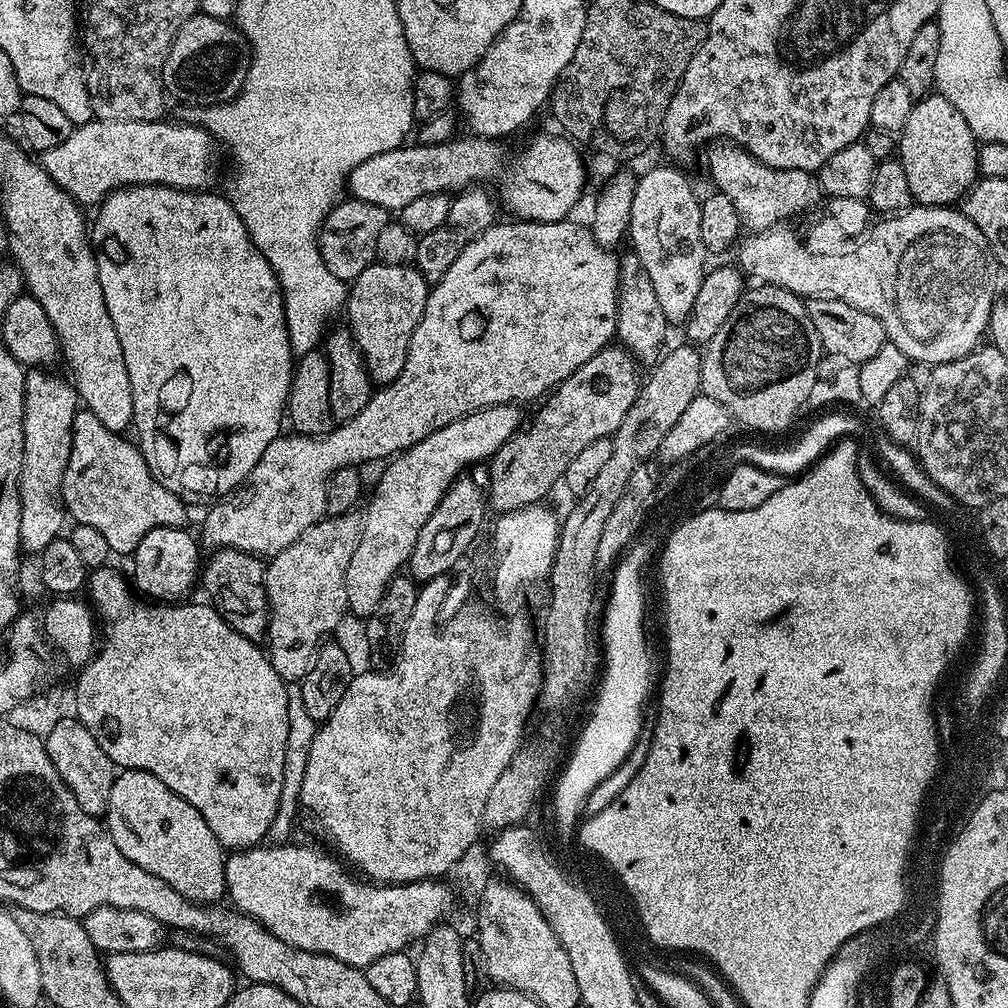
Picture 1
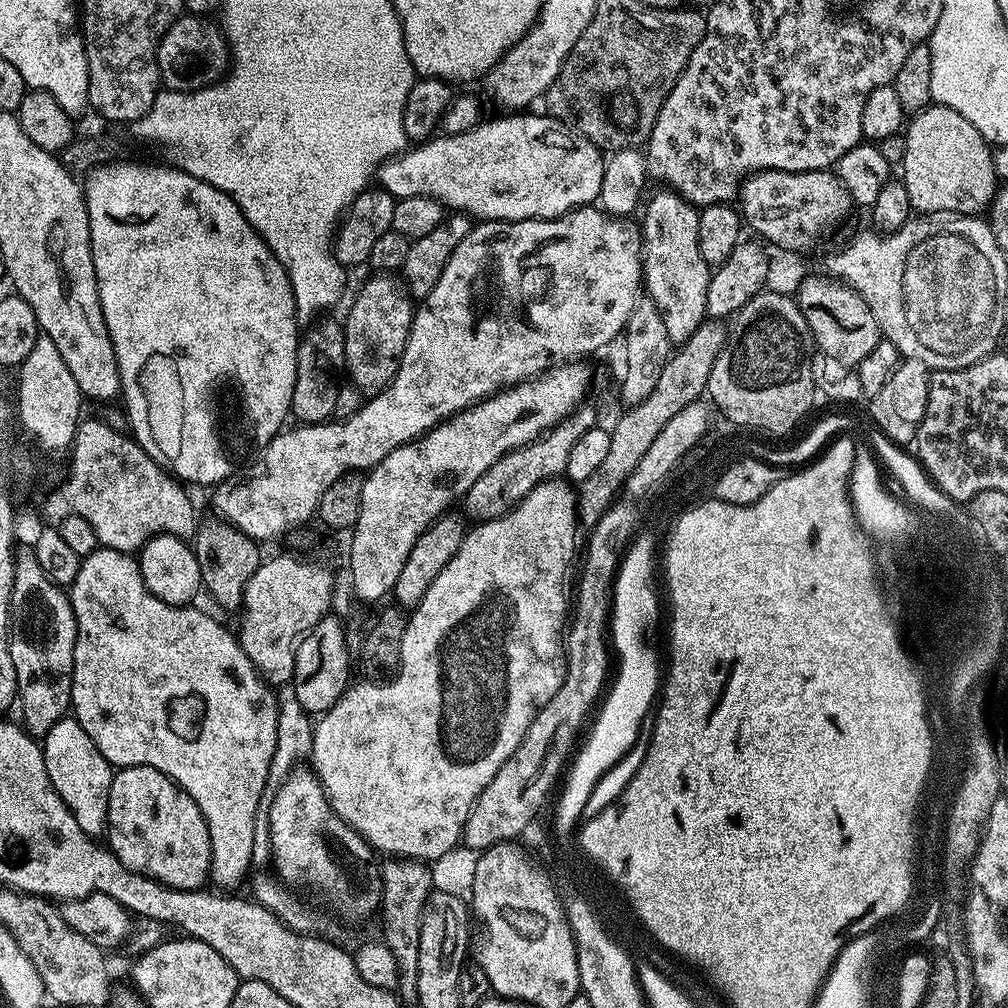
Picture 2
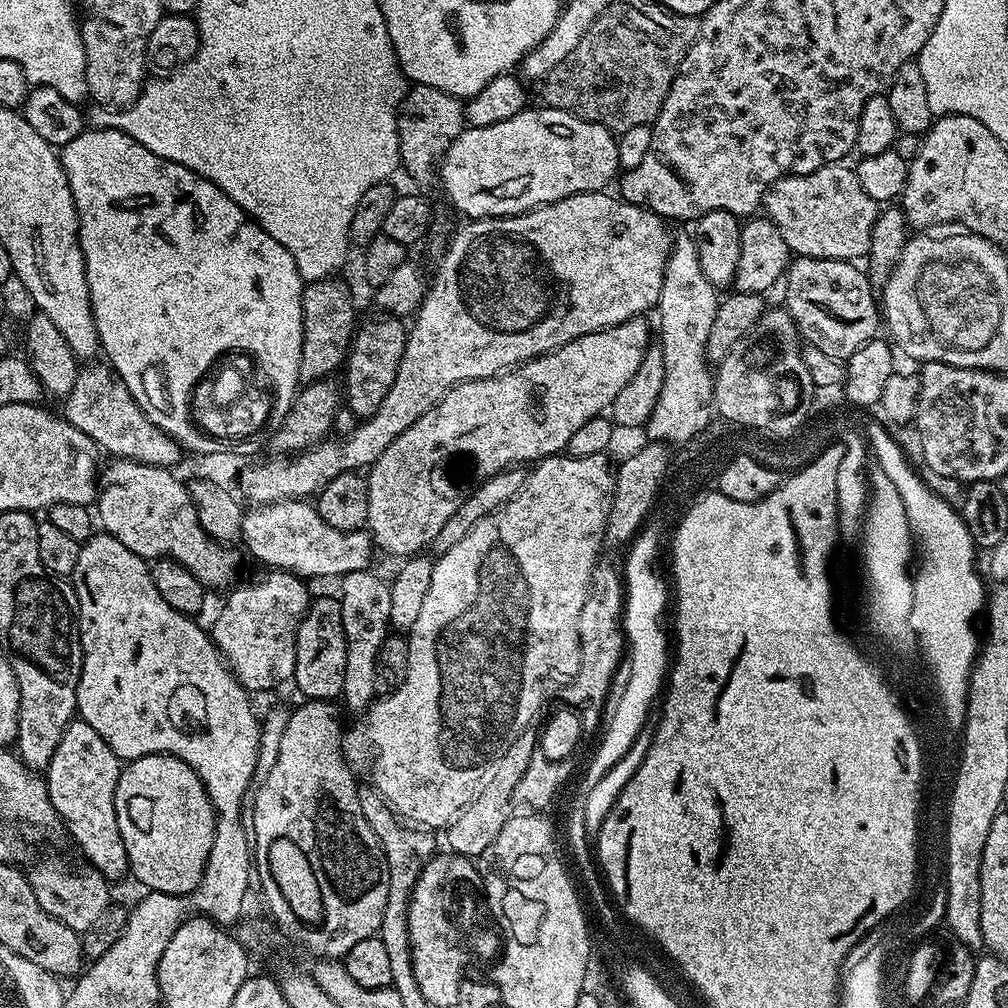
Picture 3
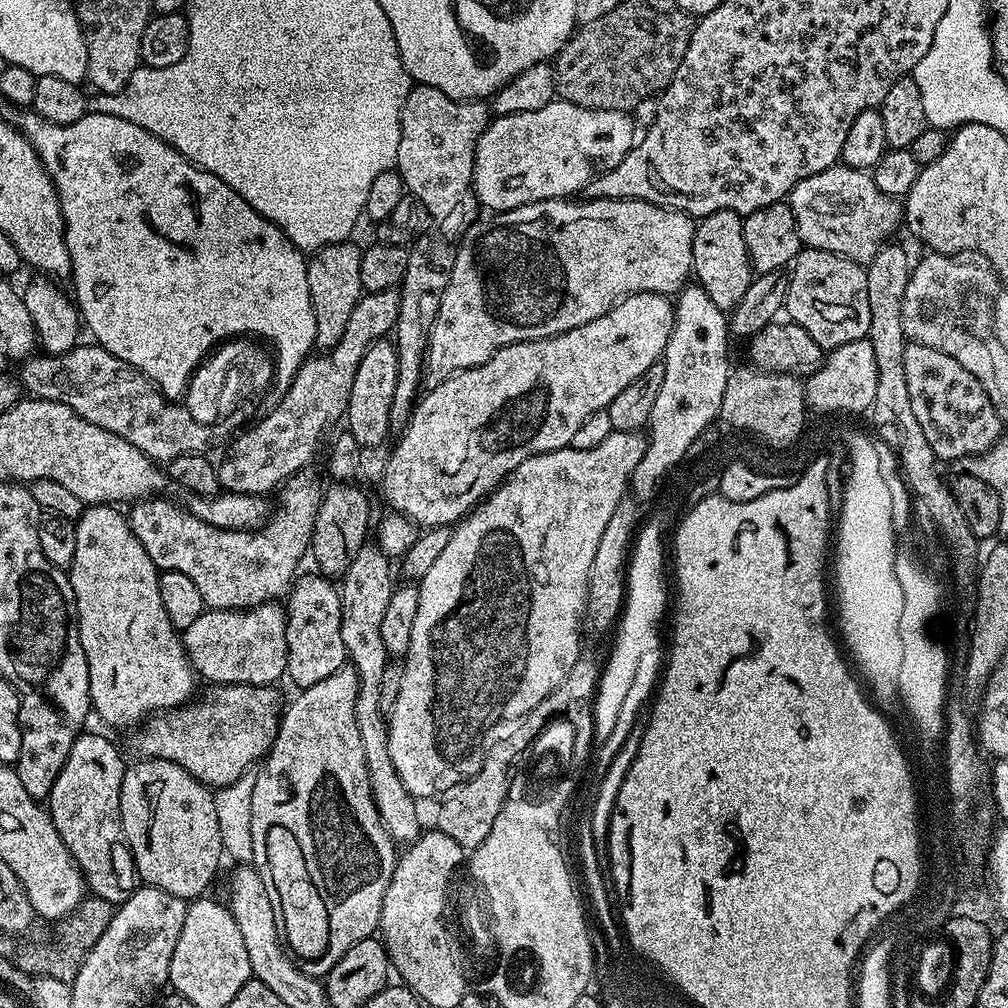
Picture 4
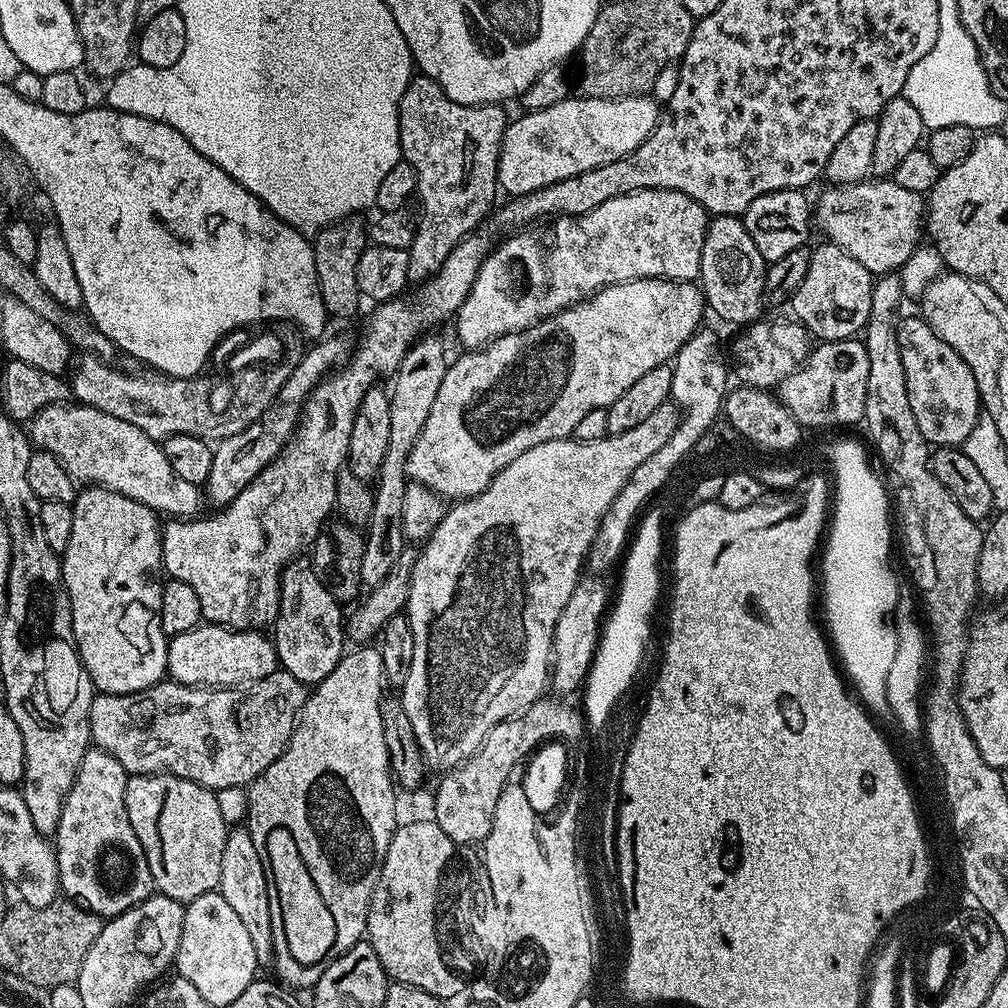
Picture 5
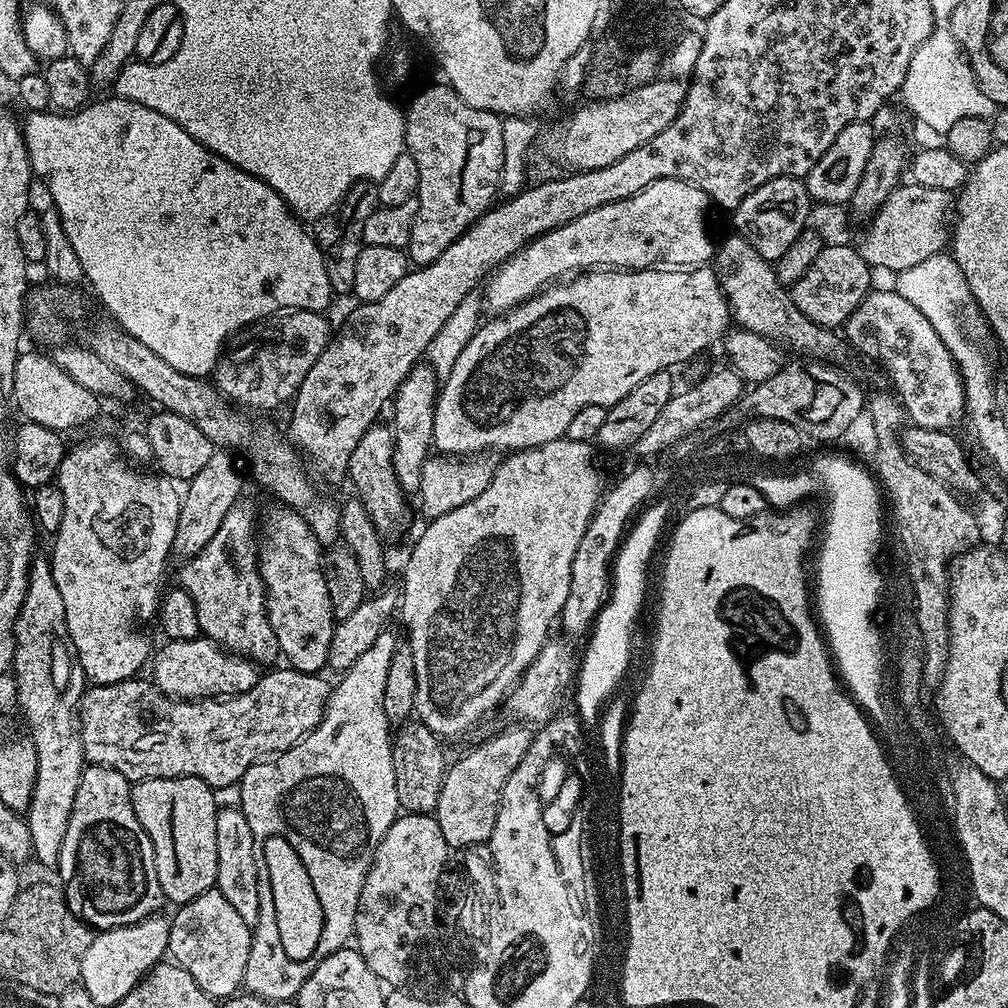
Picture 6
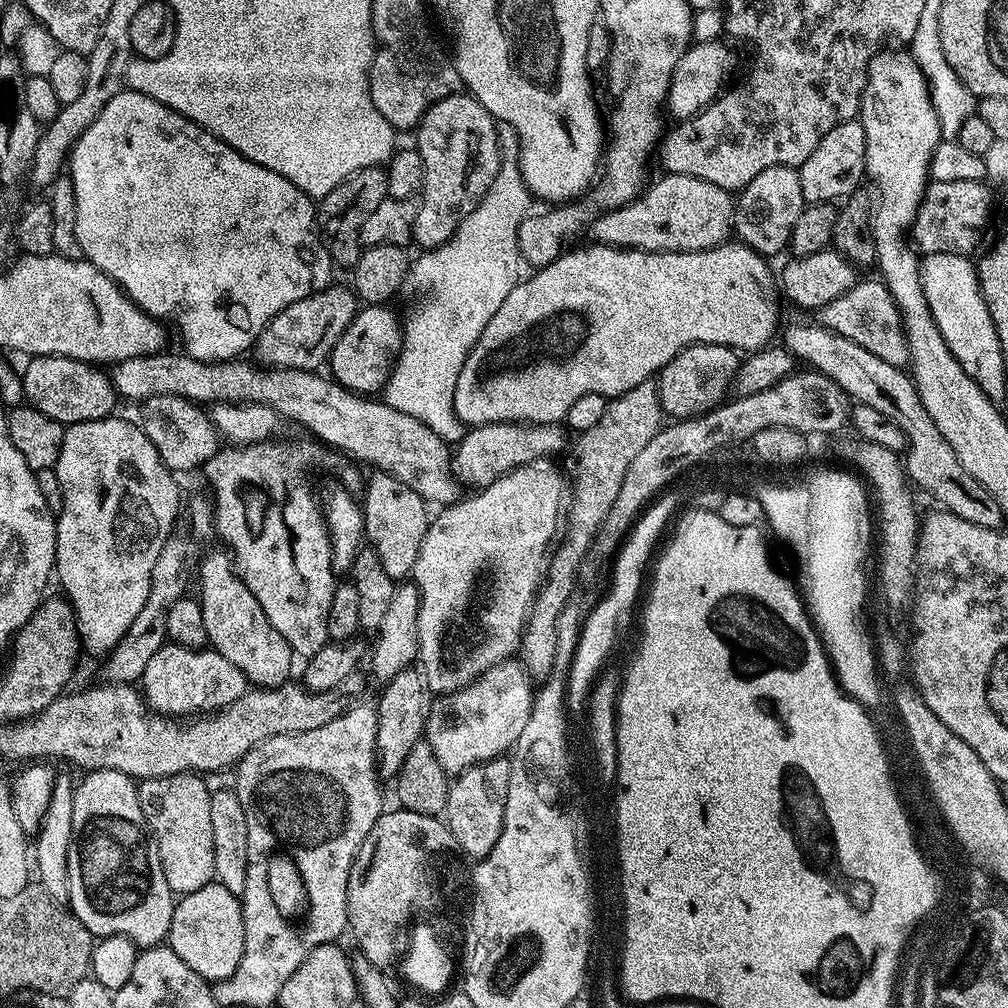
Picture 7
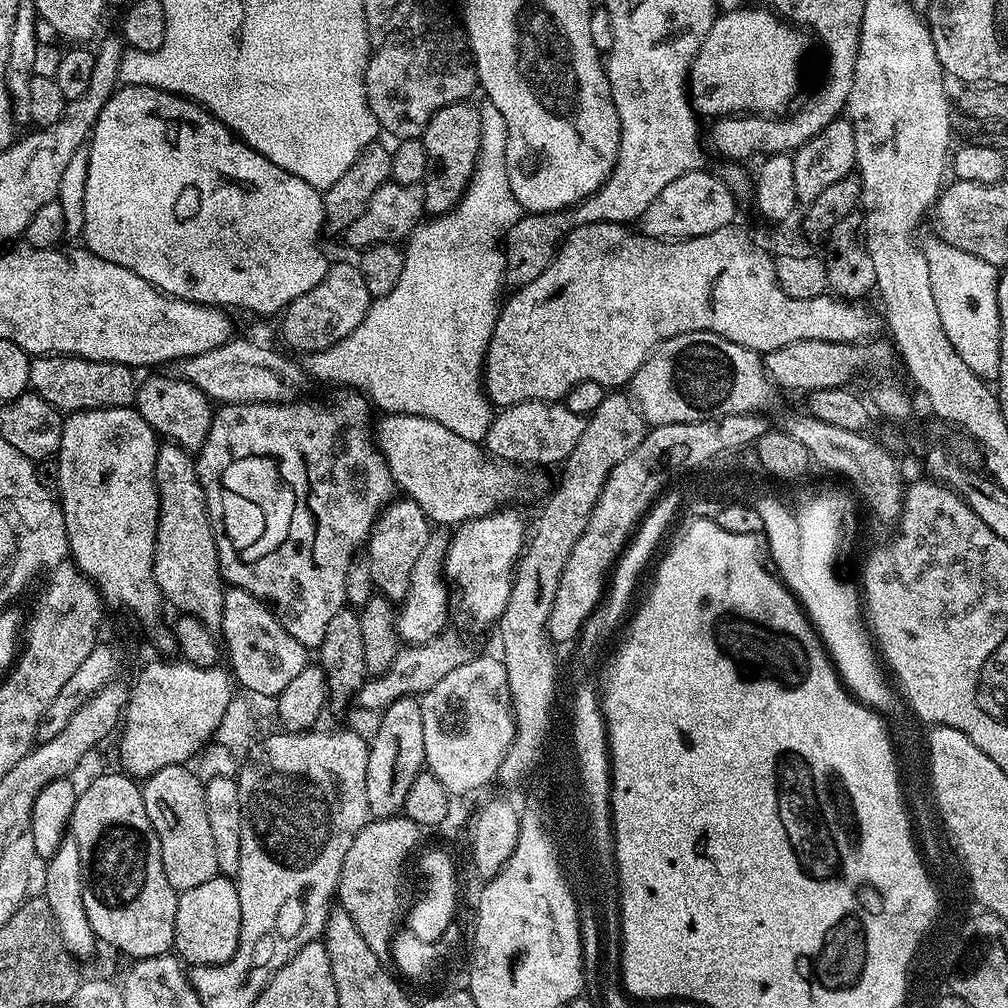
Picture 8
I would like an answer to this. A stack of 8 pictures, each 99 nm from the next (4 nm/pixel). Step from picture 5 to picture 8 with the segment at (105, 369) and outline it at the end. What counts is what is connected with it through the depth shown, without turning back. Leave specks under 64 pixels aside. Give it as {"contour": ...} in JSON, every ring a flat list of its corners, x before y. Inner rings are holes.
{"contour":[[333,263,327,274,314,286,314,290,306,290,302,298,289,304,282,313,284,321,280,324,280,332,284,340,293,348,293,353,307,354,321,352,334,346,346,334,350,334,366,318,368,307,374,297,366,290,366,282,362,278,359,267,352,264],[296,351,296,352,295,352]]}

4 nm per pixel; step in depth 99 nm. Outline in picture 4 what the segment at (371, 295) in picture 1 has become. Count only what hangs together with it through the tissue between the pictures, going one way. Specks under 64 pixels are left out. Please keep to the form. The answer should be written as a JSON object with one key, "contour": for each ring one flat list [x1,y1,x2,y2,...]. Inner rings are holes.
{"contour":[[391,339,376,340,362,354,354,386,350,386,350,402,346,413,346,430,354,434,361,449,376,448,390,436,390,402,394,402,394,386,398,386,398,354]]}

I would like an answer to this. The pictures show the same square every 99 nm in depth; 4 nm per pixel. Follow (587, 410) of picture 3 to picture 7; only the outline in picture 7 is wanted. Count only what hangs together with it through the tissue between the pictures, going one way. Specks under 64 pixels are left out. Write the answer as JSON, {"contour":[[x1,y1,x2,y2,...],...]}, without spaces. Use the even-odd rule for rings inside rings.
{"contour":[[587,242,581,248,569,247,560,253,554,262,544,268,535,269,532,277,521,279,520,283,510,290,510,295,494,318,486,322,478,342,470,350,466,362,462,366,462,374,458,374,458,386,454,386,454,410,458,418,466,426,478,424,560,424,566,410,582,394,602,394,606,397,622,395,626,390,634,390,642,382,653,379,661,368,668,364,684,348,691,344,721,344,727,348,735,348,744,354,751,354,759,349,767,348,773,343,772,335,777,335,780,320,780,308,776,305,778,284,774,272,768,269,769,261,743,242,725,242,713,248,703,248,697,252,644,252,641,248,616,248,613,244]]}

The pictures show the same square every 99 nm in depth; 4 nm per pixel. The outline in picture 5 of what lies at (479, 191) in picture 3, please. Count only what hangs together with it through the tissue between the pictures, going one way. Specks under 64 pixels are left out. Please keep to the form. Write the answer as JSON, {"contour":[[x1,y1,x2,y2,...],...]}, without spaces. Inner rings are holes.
{"contour":[[641,94,603,100,586,96,554,102,554,106,546,106,546,110,525,111,524,116,513,119,504,129,496,175,499,187,503,191,505,188,509,197,519,198,546,186,554,186,554,182,559,180,581,176,586,174,586,170,601,168,610,162,618,162,623,156,629,156,634,150,638,150,638,146,642,146,642,142,646,142,646,138,660,121,661,105,656,105,650,97,651,95]]}

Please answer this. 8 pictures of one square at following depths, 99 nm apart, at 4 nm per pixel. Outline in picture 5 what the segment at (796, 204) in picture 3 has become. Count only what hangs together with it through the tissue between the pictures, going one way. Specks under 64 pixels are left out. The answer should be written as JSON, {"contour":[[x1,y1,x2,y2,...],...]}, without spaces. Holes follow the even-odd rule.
{"contour":[[865,178,859,180,856,184,837,184,828,186,828,189,820,196,820,205,815,205,815,215,818,217,818,224,824,227,824,232,831,243,838,245,842,250,846,250,846,254,850,254,850,258,854,258,858,262,862,262,862,266,866,266,866,270,873,274,890,274,895,270,899,270,906,262,906,258,910,258,910,254,918,247,922,240,922,229,926,224,926,200,921,193,914,190,906,190,906,186,898,186,895,179,892,178]]}

